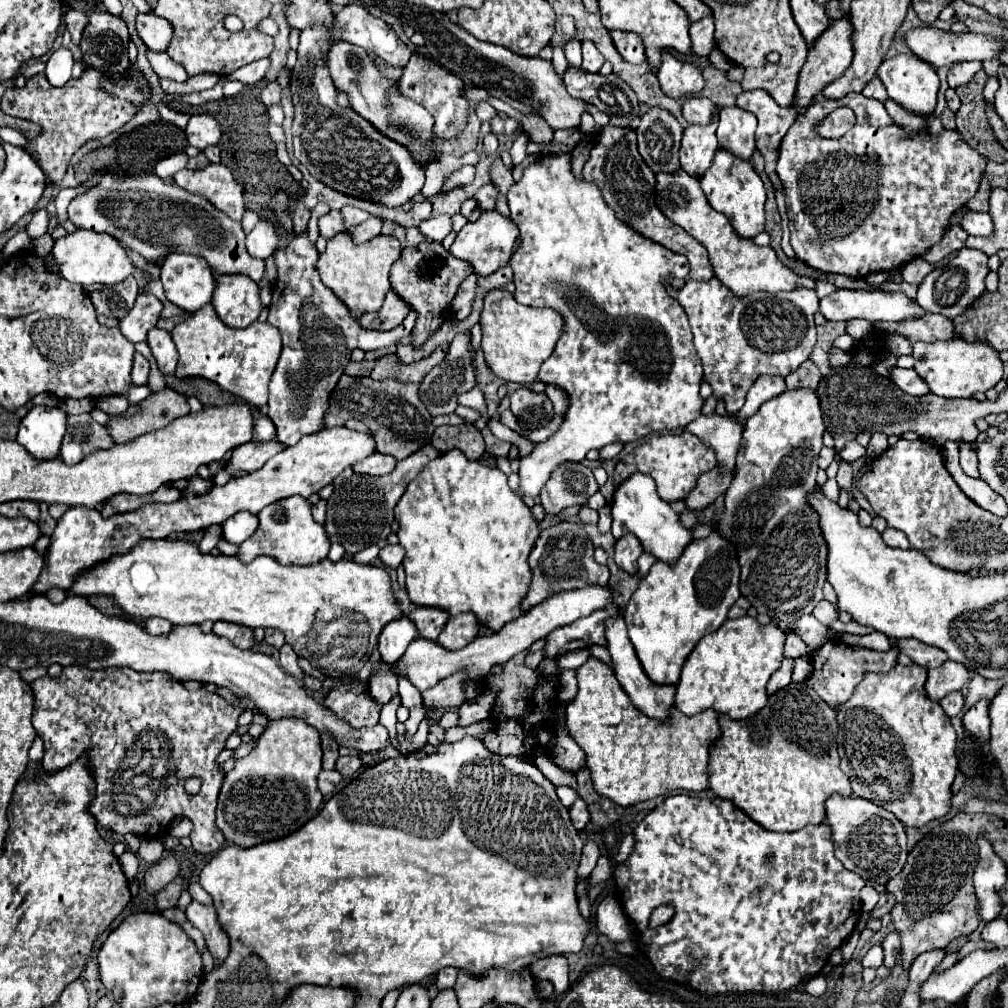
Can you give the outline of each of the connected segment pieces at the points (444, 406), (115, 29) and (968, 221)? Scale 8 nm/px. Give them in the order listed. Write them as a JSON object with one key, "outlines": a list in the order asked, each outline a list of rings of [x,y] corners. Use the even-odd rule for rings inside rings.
{"outlines":[[[[464,332],[460,336],[454,338],[454,342],[448,348],[448,356],[434,366],[428,376],[420,382],[420,390],[418,396],[422,396],[422,402],[426,404],[428,412],[432,416],[440,416],[440,414],[452,414],[458,406],[458,396],[462,392],[472,390],[472,386],[476,384],[474,380],[474,368],[470,364],[470,356],[468,356],[468,340],[470,340],[470,332]]],[[[90,12],[90,22],[82,34],[82,42],[80,42],[80,50],[84,56],[84,62],[98,68],[100,72],[124,72],[130,68],[130,60],[128,60],[128,46],[130,34],[128,34],[128,26],[120,16],[112,16],[112,14],[100,14],[100,12]]],[[[968,212],[962,220],[962,228],[972,236],[986,236],[994,234],[994,222],[986,212]]]]}

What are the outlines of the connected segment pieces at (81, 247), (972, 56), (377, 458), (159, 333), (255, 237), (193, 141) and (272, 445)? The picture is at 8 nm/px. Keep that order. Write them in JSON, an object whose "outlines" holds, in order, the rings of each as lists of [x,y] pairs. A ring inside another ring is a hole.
{"outlines":[[[[76,230],[76,232],[56,240],[52,254],[54,254],[54,260],[60,268],[60,274],[68,282],[76,282],[82,286],[118,284],[118,282],[122,282],[128,276],[134,276],[138,272],[138,268],[134,266],[134,262],[126,254],[124,246],[116,238],[112,238],[108,234],[94,232],[94,230]]],[[[924,26],[924,28],[910,28],[904,34],[904,42],[906,46],[922,60],[926,60],[928,64],[932,64],[934,68],[942,68],[942,66],[952,66],[956,62],[966,62],[966,60],[988,60],[988,58],[996,58],[1000,52],[1002,42],[990,36],[976,36],[976,34],[956,34],[950,30],[940,30],[934,26]]],[[[376,452],[374,456],[368,456],[366,460],[362,460],[362,462],[354,464],[354,468],[352,468],[352,470],[354,470],[356,474],[368,474],[368,476],[384,476],[384,474],[392,472],[392,470],[394,470],[394,466],[396,466],[396,460],[394,460],[394,456]]],[[[154,328],[148,332],[148,346],[158,362],[158,368],[162,374],[174,374],[178,364],[178,350],[174,340],[170,340],[170,332]]],[[[260,220],[246,238],[246,248],[254,258],[268,258],[278,248],[278,226],[274,220]]],[[[194,114],[184,132],[186,132],[188,144],[196,146],[198,150],[218,144],[218,138],[222,136],[218,122],[208,114]]],[[[246,442],[234,450],[234,456],[224,470],[228,474],[254,472],[262,468],[262,464],[266,464],[280,450],[284,450],[284,444],[280,442]]]]}

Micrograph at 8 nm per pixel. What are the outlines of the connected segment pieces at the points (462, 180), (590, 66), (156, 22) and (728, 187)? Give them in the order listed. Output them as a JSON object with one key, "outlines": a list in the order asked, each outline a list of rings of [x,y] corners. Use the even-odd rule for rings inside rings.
{"outlines":[[[[464,166],[460,170],[456,170],[442,186],[442,190],[452,190],[454,186],[460,186],[460,184],[470,184],[474,180],[474,172],[476,168],[474,166]]],[[[590,40],[582,42],[582,54],[584,54],[582,68],[586,72],[598,72],[602,68],[602,64],[606,62],[606,58],[598,52],[598,48],[594,48],[594,44]]],[[[154,12],[136,16],[136,30],[144,44],[154,52],[166,52],[170,40],[174,38],[172,24],[166,18],[158,18]]],[[[720,148],[714,156],[712,166],[700,176],[700,184],[704,194],[708,196],[710,206],[716,212],[722,212],[732,222],[734,230],[742,238],[754,238],[764,230],[764,202],[766,202],[766,188],[760,176],[756,174],[750,160],[738,160],[732,152]]]]}

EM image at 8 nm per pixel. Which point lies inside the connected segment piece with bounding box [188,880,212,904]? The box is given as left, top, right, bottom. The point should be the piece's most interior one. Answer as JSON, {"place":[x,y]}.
{"place":[195,889]}

